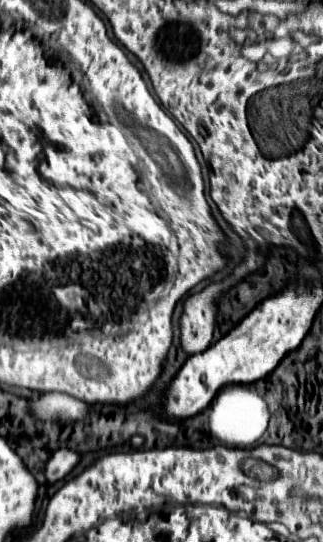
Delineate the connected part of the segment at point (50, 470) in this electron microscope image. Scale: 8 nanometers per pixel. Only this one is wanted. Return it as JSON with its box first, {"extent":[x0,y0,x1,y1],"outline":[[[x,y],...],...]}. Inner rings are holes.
{"extent":[45,449,81,483],"outline":[[[57,449],[45,469],[45,477],[49,483],[55,483],[59,479],[63,479],[65,475],[69,475],[73,471],[73,467],[79,463],[81,455],[73,449]]]}

